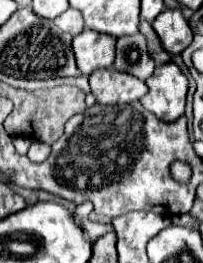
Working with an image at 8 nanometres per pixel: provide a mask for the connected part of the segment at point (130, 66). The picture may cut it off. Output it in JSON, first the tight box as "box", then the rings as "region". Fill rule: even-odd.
{"box":[113,32,155,80],"region":[[[139,32],[131,36],[121,36],[117,40],[117,58],[113,66],[121,72],[137,76],[139,80],[147,80],[153,74],[155,62],[149,56],[145,36]]]}

